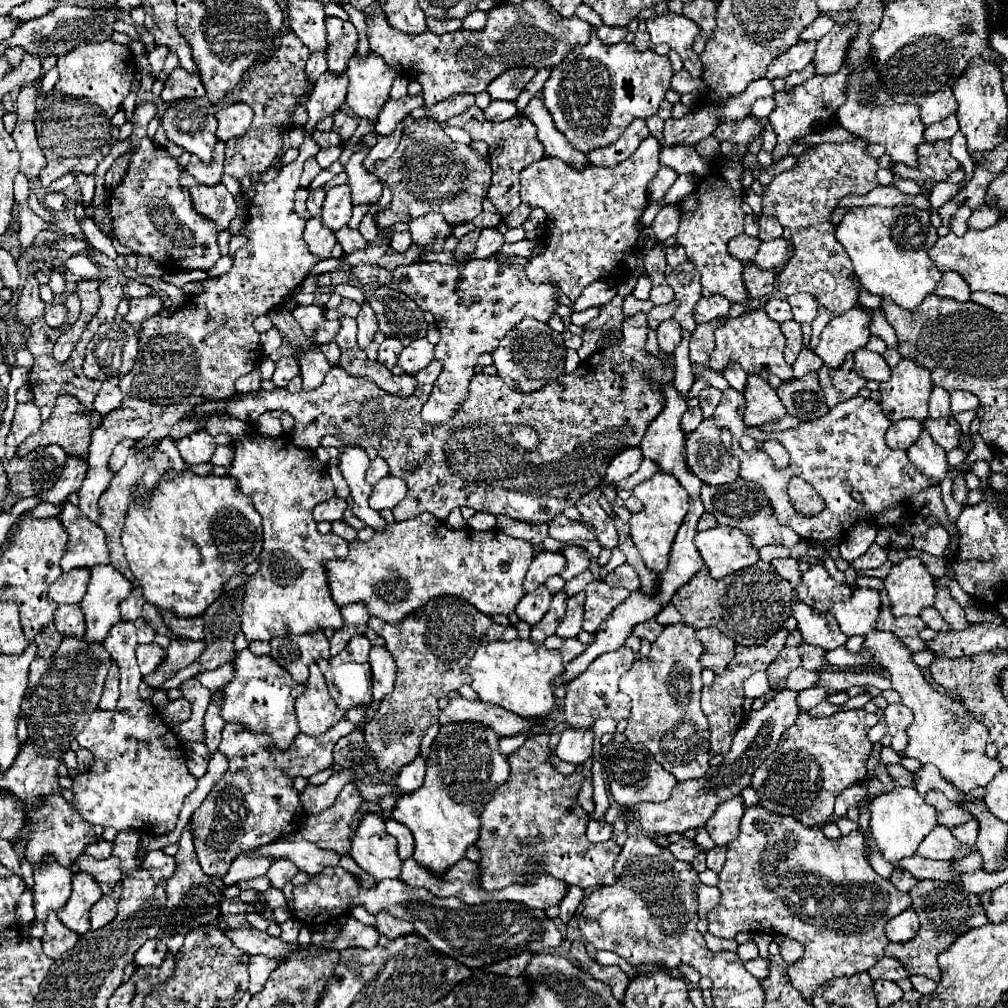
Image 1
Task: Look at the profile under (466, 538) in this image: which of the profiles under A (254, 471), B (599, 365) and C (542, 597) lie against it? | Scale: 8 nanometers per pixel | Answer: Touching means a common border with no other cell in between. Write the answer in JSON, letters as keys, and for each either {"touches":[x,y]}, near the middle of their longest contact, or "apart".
{"A":{"touches":[327,575]},"B":{"touches":[420,514]},"C":{"touches":[519,601]}}

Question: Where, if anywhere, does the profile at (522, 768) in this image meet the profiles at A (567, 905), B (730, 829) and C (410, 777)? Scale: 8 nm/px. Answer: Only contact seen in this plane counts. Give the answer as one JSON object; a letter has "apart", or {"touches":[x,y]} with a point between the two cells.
{"A":{"touches":[577,886]},"B":"apart","C":"apart"}

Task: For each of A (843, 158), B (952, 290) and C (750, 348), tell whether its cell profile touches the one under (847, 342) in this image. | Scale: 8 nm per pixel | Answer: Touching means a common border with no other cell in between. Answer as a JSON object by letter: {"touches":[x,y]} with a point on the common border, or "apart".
{"A":{"touches":[830,321]},"B":"apart","C":"apart"}

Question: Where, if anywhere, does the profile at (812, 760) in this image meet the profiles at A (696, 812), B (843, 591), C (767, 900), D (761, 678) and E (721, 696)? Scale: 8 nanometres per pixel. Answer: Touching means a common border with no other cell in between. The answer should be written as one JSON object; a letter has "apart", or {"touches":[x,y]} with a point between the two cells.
{"A":{"touches":[775,747]},"B":"apart","C":{"touches":[787,816]},"D":"apart","E":"apart"}

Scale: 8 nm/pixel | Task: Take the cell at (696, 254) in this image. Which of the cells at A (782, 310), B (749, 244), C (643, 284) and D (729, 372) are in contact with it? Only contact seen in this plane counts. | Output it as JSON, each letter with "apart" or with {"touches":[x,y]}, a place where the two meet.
{"A":"apart","B":{"touches":[730,252]},"C":"apart","D":"apart"}

